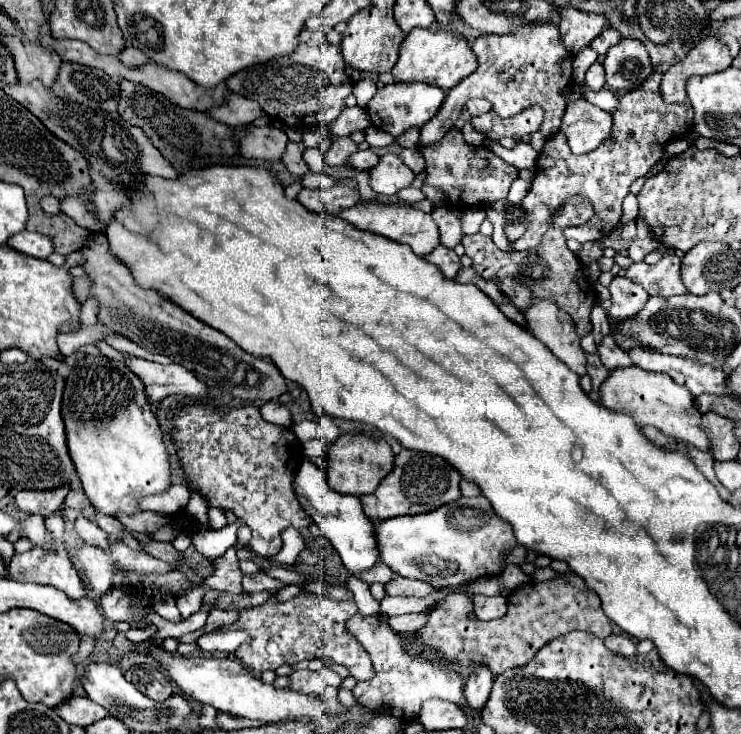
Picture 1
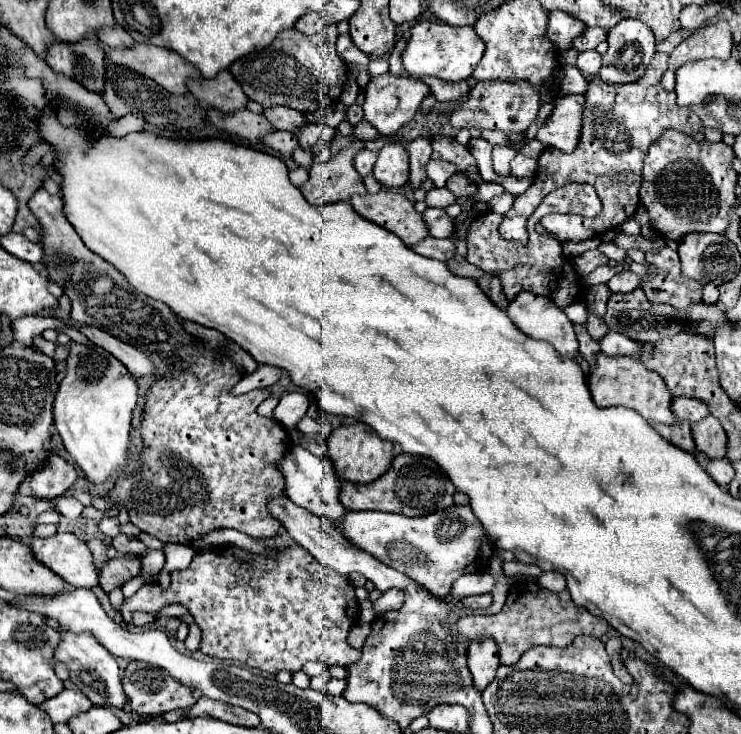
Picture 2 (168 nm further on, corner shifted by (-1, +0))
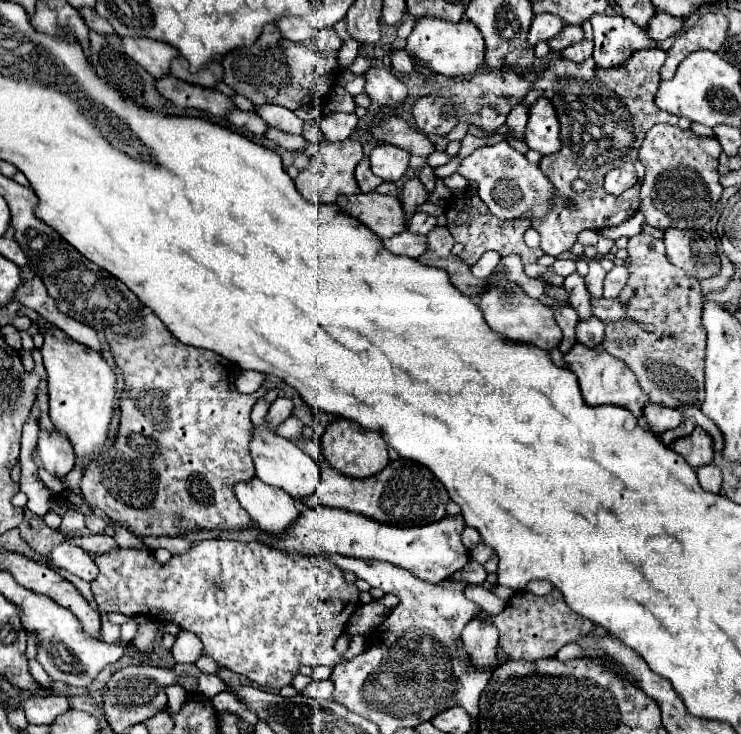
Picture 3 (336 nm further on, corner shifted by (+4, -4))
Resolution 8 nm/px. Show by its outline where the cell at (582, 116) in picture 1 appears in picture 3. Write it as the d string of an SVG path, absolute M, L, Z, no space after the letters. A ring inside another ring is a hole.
M540 98L530 108L530 120L526 124L526 144L530 146L530 150L540 152L542 156L558 152L562 144L558 114L546 98Z

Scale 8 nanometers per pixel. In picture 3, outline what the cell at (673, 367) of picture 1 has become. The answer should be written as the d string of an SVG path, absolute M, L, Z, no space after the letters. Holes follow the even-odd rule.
M596 316L582 320L576 330L578 330L578 342L588 348L596 348L604 340L604 324Z

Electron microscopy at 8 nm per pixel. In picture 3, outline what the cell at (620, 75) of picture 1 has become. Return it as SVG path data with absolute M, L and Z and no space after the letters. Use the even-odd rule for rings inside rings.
M594 14L590 24L594 28L594 60L598 68L618 68L634 52L654 46L646 30L626 16Z

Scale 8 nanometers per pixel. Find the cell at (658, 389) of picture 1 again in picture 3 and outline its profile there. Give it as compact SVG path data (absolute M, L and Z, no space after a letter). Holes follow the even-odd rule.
M580 342L574 344L568 356L564 360L570 364L570 370L578 376L580 390L584 396L584 402L590 406L602 406L602 404L616 404L626 410L630 410L636 418L642 418L642 408L650 402L646 400L646 394L638 388L638 380L622 360L610 356L602 346L598 348L586 348Z

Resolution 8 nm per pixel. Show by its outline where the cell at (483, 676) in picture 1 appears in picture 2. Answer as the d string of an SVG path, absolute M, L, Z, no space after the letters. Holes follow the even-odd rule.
M493 638L473 640L469 644L467 660L469 660L469 670L473 674L475 688L483 690L495 678L499 666L499 648L495 640Z

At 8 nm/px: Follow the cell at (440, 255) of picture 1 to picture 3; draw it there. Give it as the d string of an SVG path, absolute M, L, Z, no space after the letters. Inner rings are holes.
M404 230L390 240L384 240L384 246L392 254L398 254L398 256L420 258L428 250L428 240L426 240L426 236L418 236L418 234L412 234L412 232Z

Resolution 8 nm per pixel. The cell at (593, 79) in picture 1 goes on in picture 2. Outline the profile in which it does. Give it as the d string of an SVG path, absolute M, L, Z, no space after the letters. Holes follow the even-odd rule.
M585 50L585 52L579 52L575 66L585 76L593 76L593 74L599 72L599 64L601 64L601 54L597 50Z

